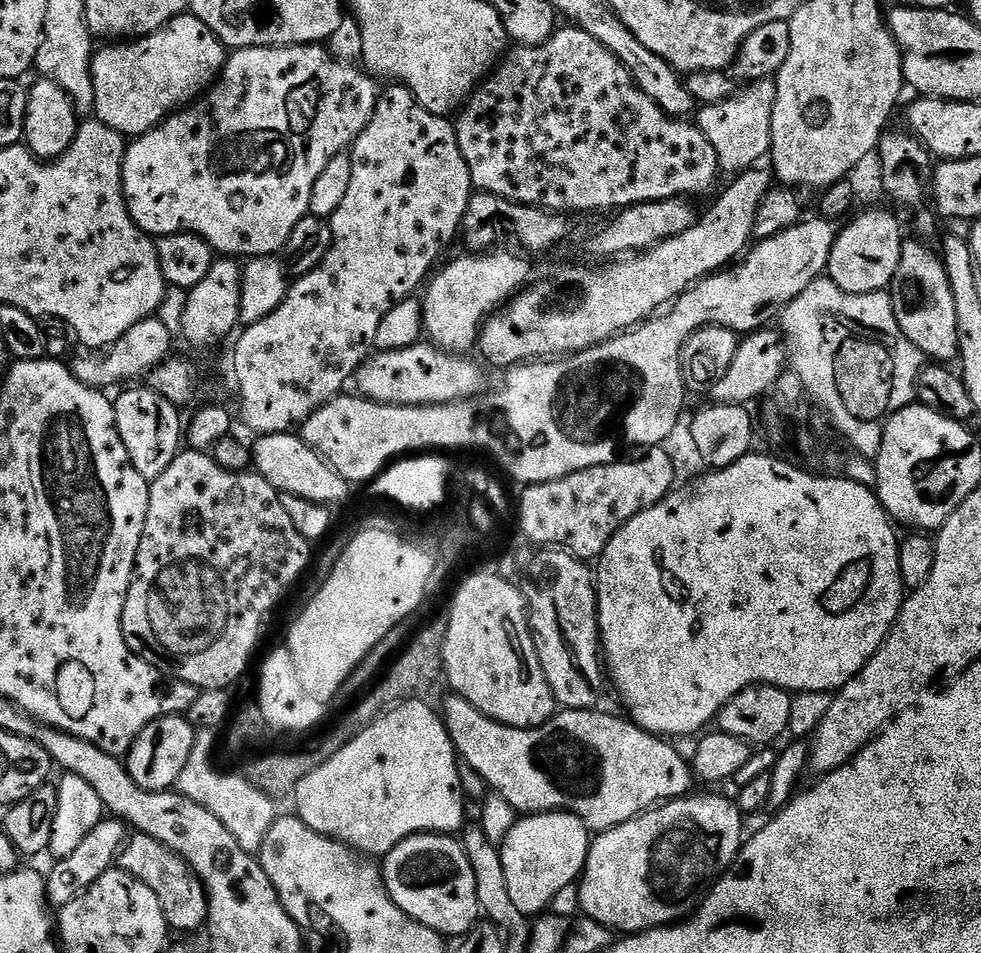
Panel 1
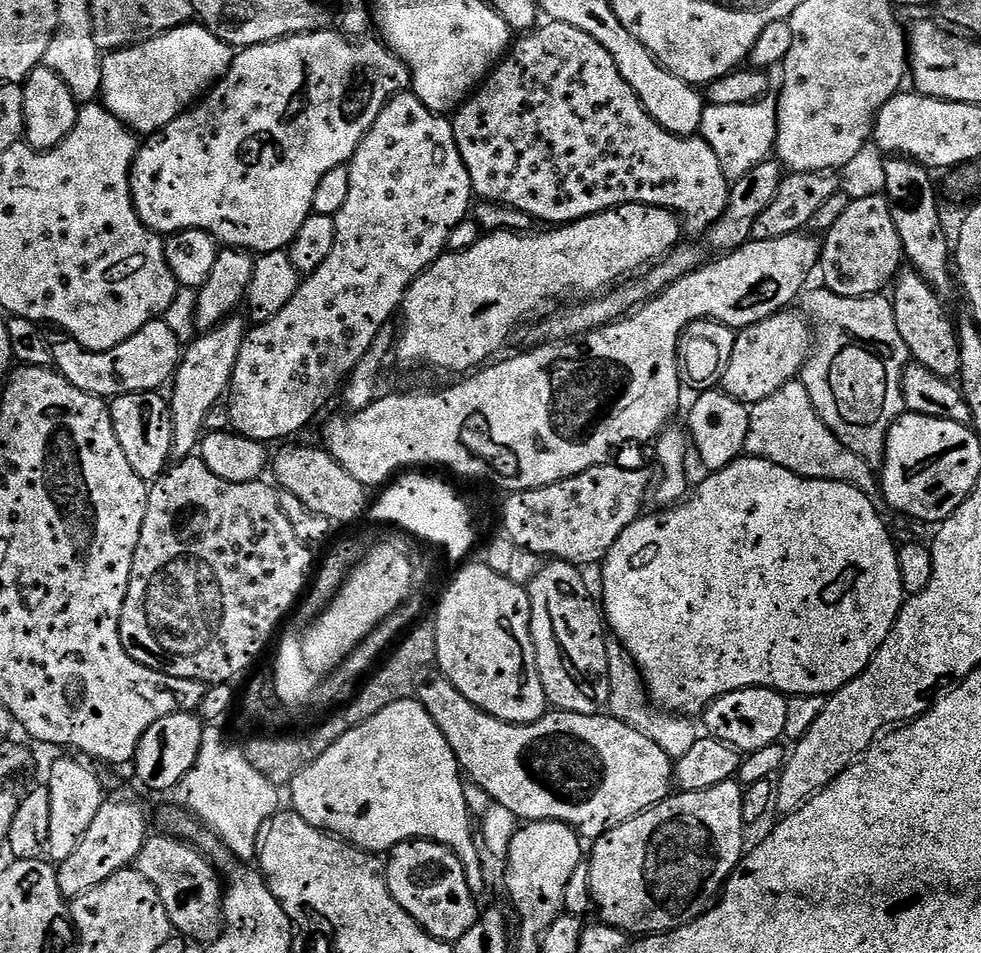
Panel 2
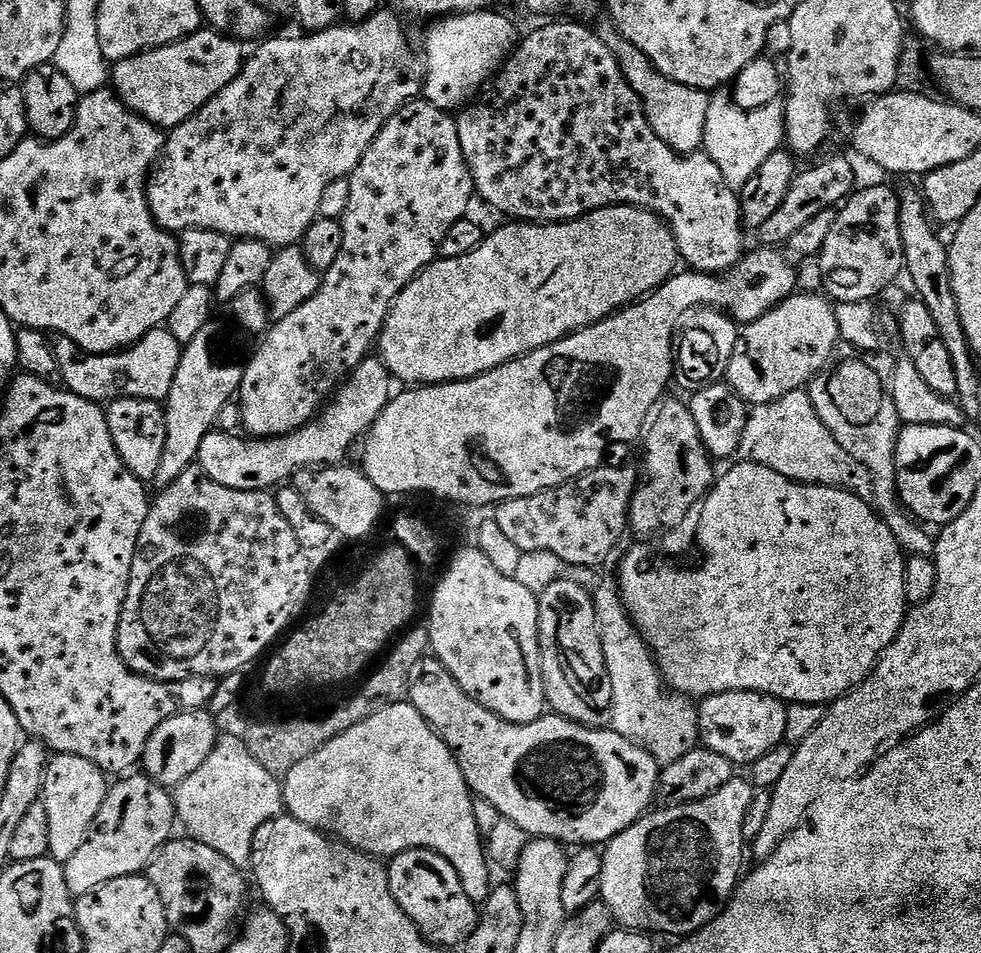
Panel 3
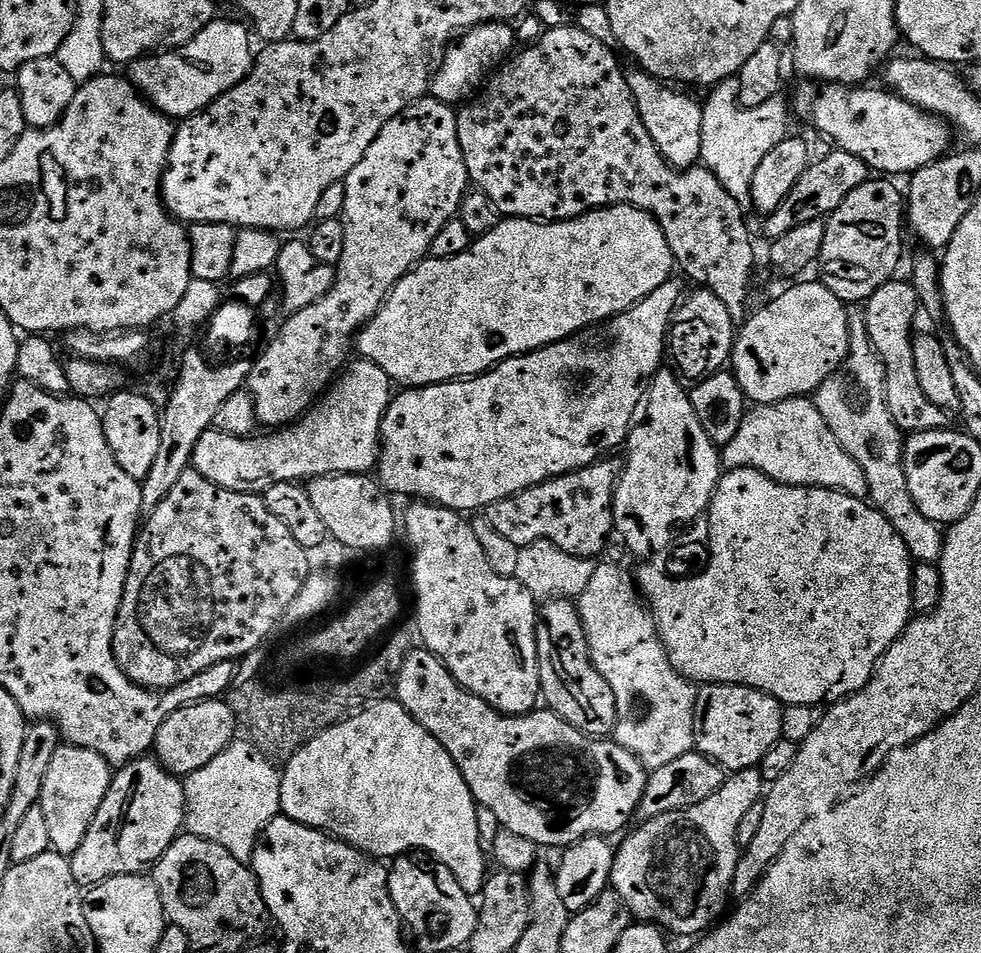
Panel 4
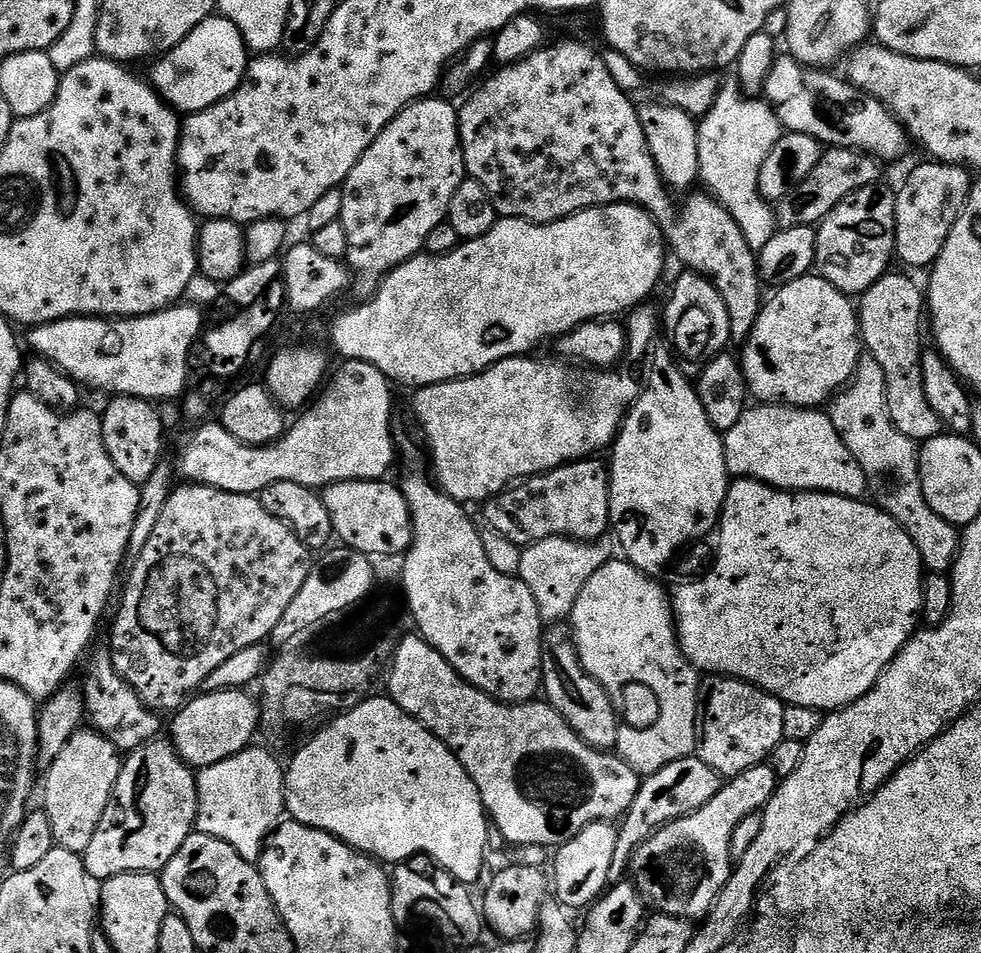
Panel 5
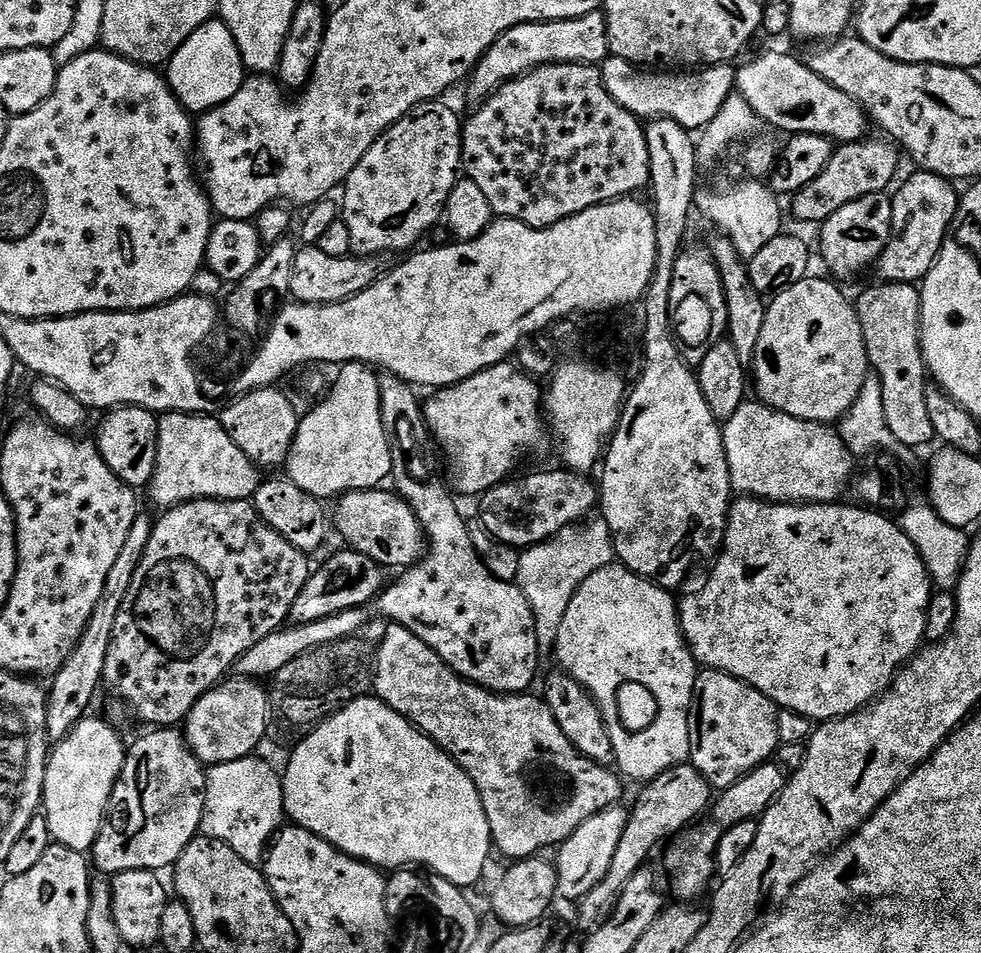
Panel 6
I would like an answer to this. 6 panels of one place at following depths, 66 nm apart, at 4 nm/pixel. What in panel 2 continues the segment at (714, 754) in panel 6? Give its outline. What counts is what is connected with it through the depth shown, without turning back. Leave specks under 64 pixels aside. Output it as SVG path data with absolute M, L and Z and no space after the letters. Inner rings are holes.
M743 688L722 694L702 713L704 728L709 737L729 744L741 754L754 753L777 743L786 730L788 697L772 688Z

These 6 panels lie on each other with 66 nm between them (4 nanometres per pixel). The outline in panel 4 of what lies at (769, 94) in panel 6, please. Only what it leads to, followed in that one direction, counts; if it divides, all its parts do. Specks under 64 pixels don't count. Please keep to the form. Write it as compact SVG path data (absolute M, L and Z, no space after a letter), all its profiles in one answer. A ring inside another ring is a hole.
M804 82L796 92L795 115L797 112L806 123L829 136L839 151L854 154L873 173L888 178L907 177L922 170L953 147L954 132L947 120L914 106L891 90L868 87L872 86Z

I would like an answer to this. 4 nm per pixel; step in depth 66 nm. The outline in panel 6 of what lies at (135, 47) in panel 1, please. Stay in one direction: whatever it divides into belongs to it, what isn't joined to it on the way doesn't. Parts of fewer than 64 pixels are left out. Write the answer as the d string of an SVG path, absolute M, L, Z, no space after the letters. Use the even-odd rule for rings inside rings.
M219 18L208 20L198 30L194 30L194 34L190 34L190 38L182 42L182 46L178 46L178 50L169 58L166 65L166 79L172 93L180 99L181 106L192 114L209 112L211 108L222 106L222 102L238 94L246 79L244 59L238 50L238 42L234 42L234 34L230 34L223 20Z

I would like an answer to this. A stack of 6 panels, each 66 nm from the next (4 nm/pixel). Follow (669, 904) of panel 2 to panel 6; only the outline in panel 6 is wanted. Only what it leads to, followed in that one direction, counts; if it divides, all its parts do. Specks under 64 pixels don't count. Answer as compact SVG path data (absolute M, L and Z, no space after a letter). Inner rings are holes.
M769 762L758 765L753 772L747 772L738 782L734 782L734 786L723 789L719 793L714 804L714 812L716 808L716 820L720 823L719 826L701 823L699 826L689 827L687 831L677 835L667 845L667 848L669 847L668 884L672 887L673 894L680 899L677 901L692 902L688 900L696 900L704 891L706 891L705 893L709 891L710 885L713 883L712 875L717 875L718 872L716 847L720 842L722 829L729 828L731 824L737 824L743 820L756 820L763 816L764 811L782 794L785 783L786 772L779 763Z

